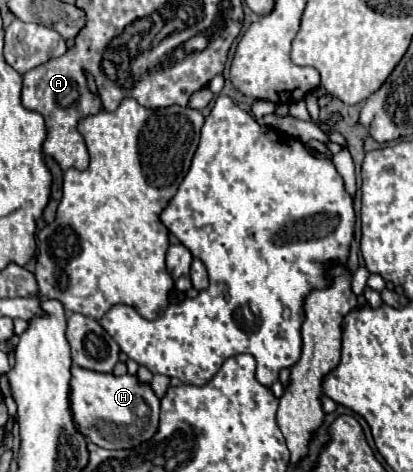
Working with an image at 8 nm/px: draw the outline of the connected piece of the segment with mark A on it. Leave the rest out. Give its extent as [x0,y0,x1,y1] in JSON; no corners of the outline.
[21,54,103,172]

